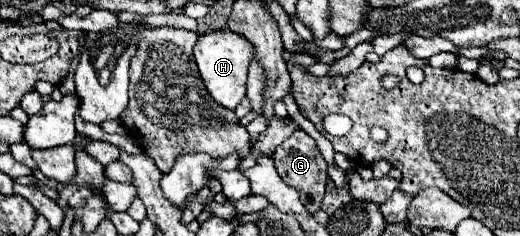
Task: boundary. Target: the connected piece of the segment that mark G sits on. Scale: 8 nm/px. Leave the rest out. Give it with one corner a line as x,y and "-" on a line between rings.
296,129
286,141
282,141
278,145
278,149
272,155
272,159
274,159
276,171
282,177
282,181
288,183
290,187
298,189
304,207
308,209
308,213
314,215
320,209
320,205
322,205
324,191
326,191
326,181
328,181
328,173
326,173
328,165
326,165
324,157
320,155
314,139
308,133
304,133
302,129

